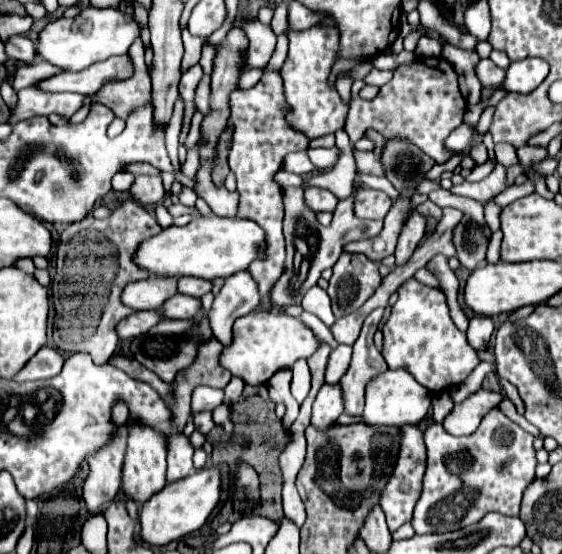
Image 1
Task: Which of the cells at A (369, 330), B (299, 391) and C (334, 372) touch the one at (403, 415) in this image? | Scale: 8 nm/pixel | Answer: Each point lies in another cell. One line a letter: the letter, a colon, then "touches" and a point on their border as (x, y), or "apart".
A: touches (366, 385)
B: apart
C: apart

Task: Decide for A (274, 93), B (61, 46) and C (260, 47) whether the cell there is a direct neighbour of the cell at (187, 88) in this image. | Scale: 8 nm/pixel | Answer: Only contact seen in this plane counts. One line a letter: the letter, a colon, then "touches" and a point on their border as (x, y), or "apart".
A: apart
B: apart
C: apart

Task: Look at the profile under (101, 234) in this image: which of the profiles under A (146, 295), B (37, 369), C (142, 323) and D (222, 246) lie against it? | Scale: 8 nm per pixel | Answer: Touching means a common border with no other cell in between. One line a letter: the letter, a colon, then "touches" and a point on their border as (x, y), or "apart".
A: touches (122, 291)
B: touches (60, 351)
C: touches (117, 324)
D: touches (135, 250)

